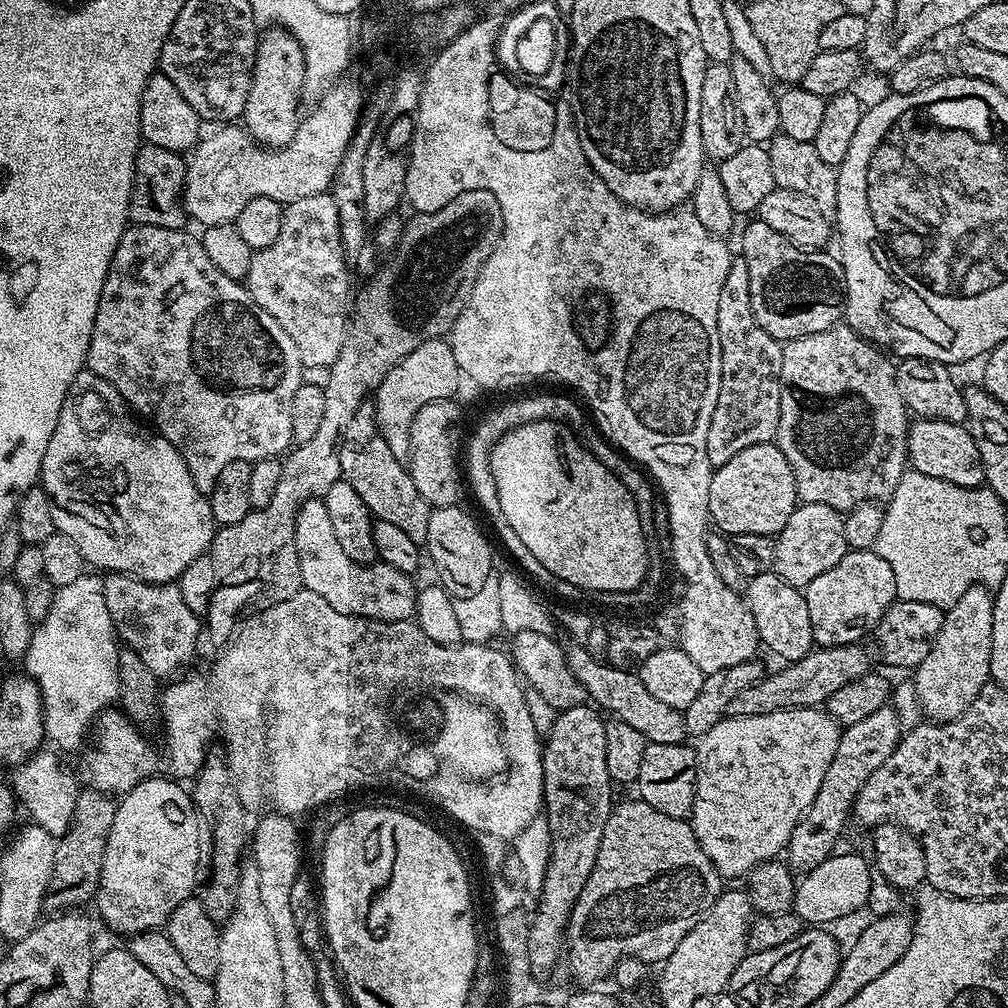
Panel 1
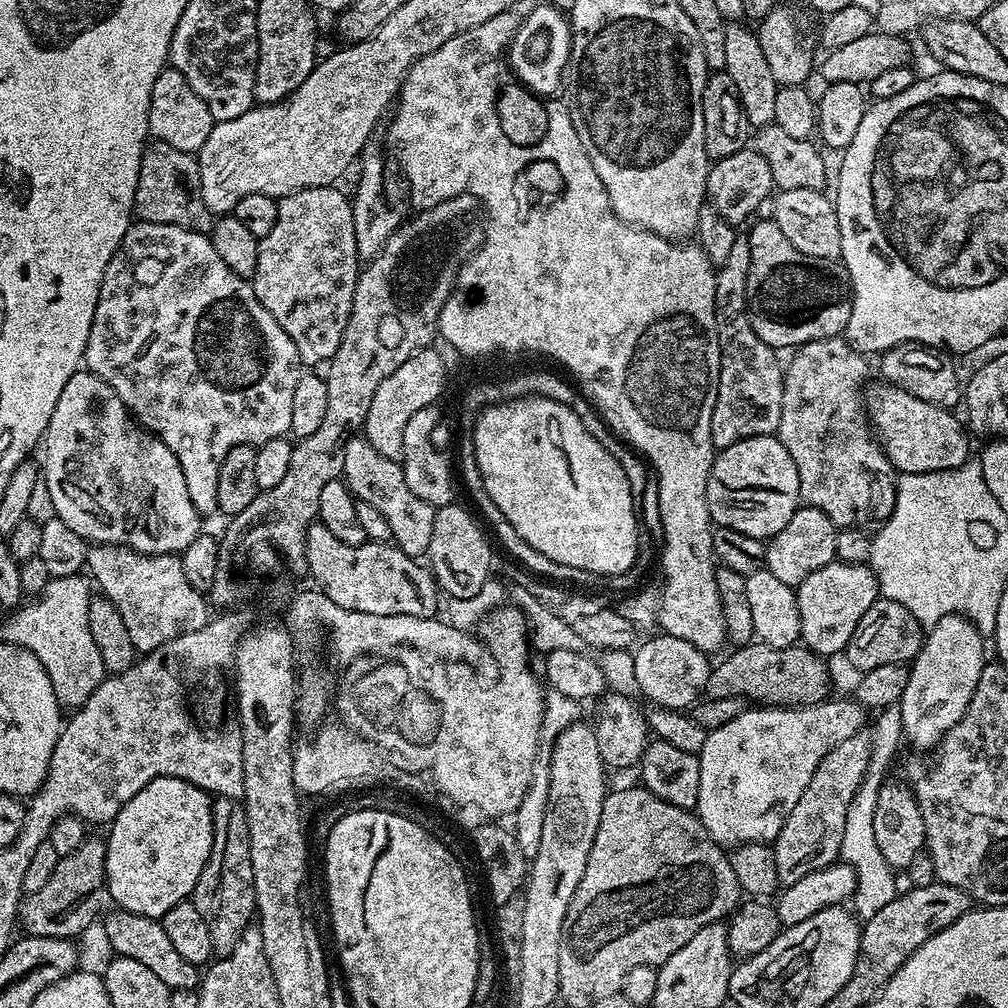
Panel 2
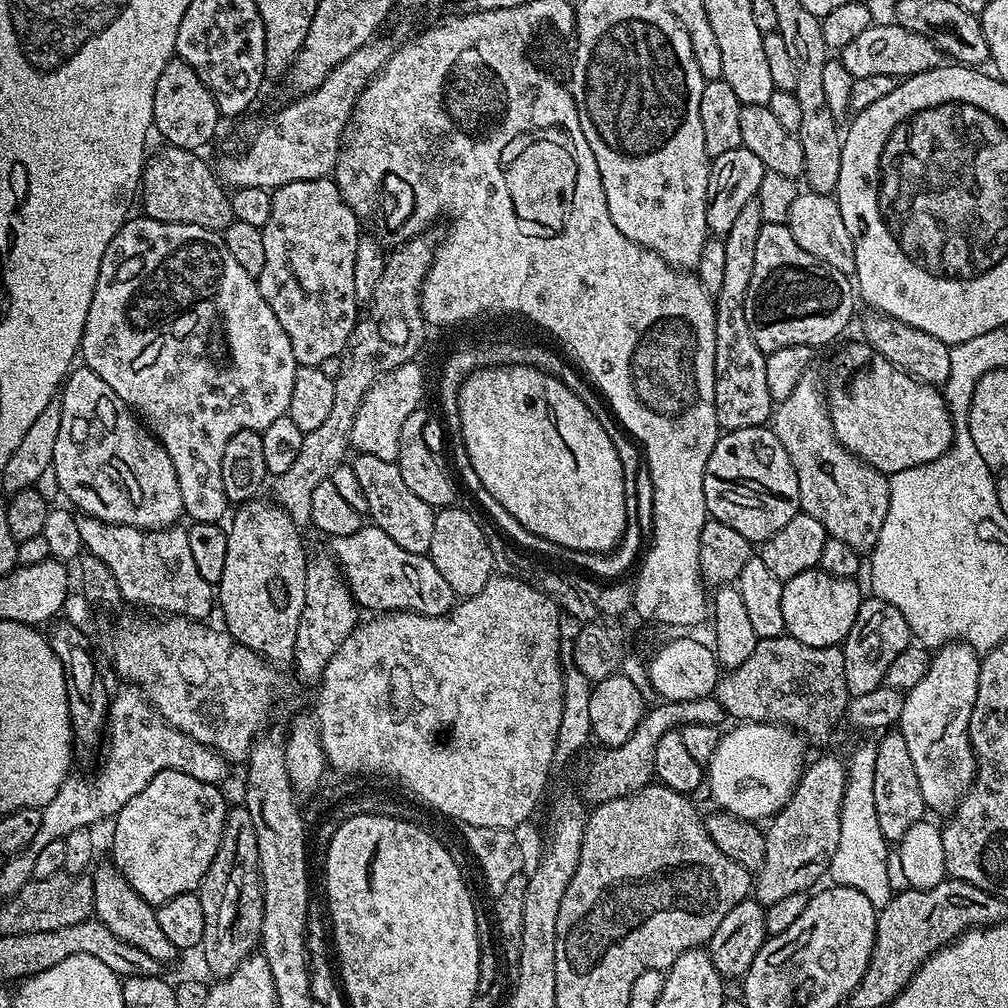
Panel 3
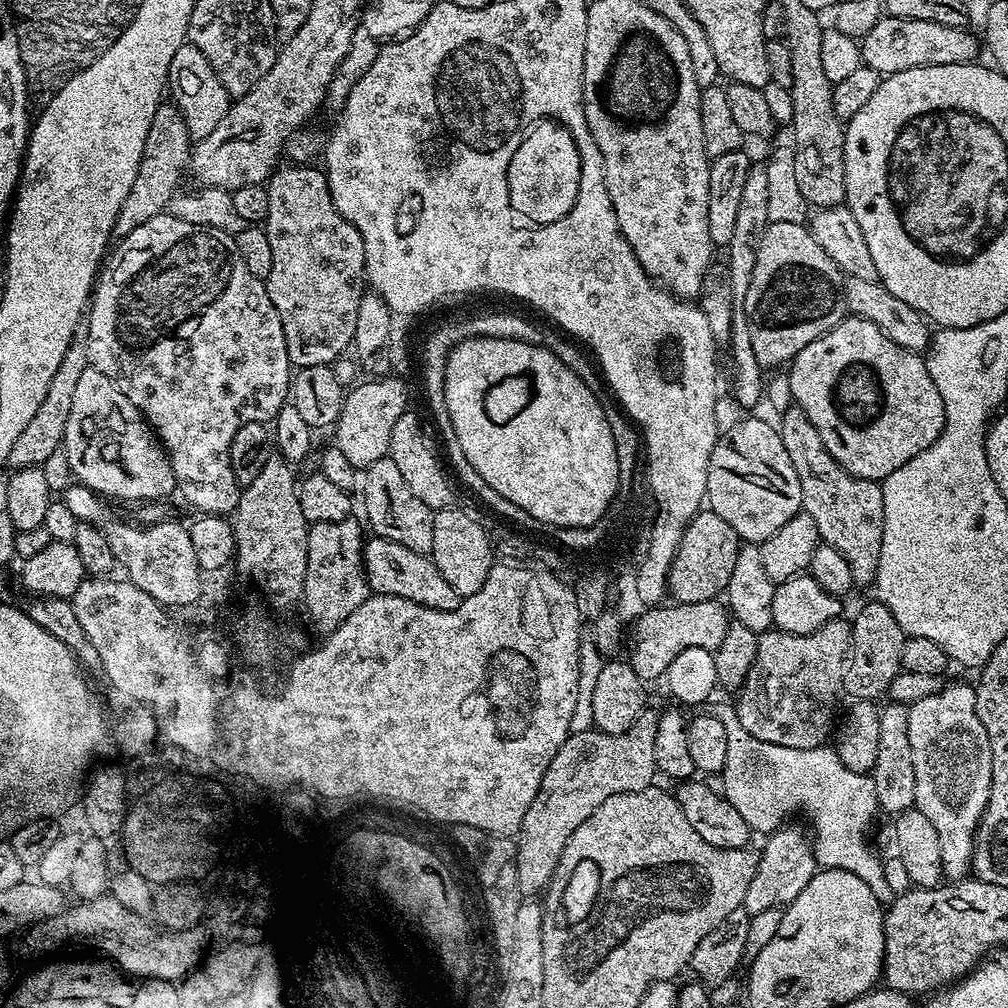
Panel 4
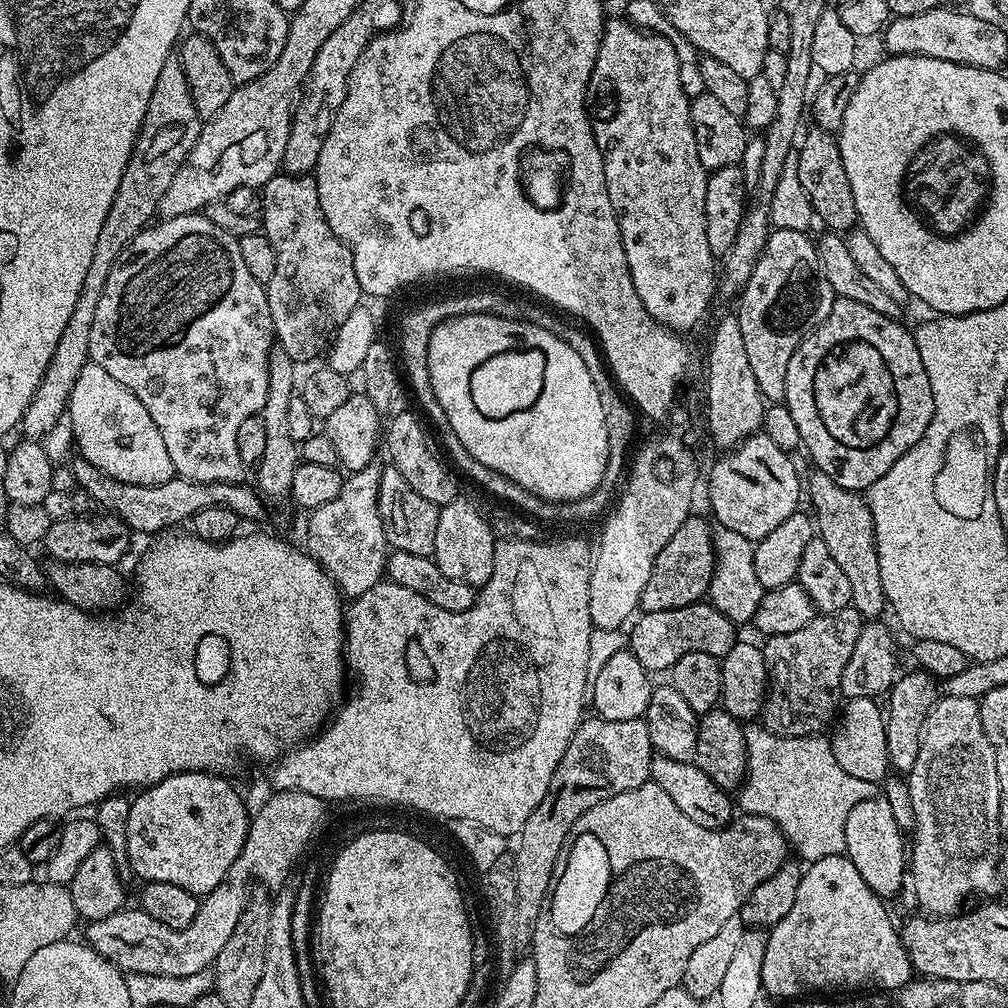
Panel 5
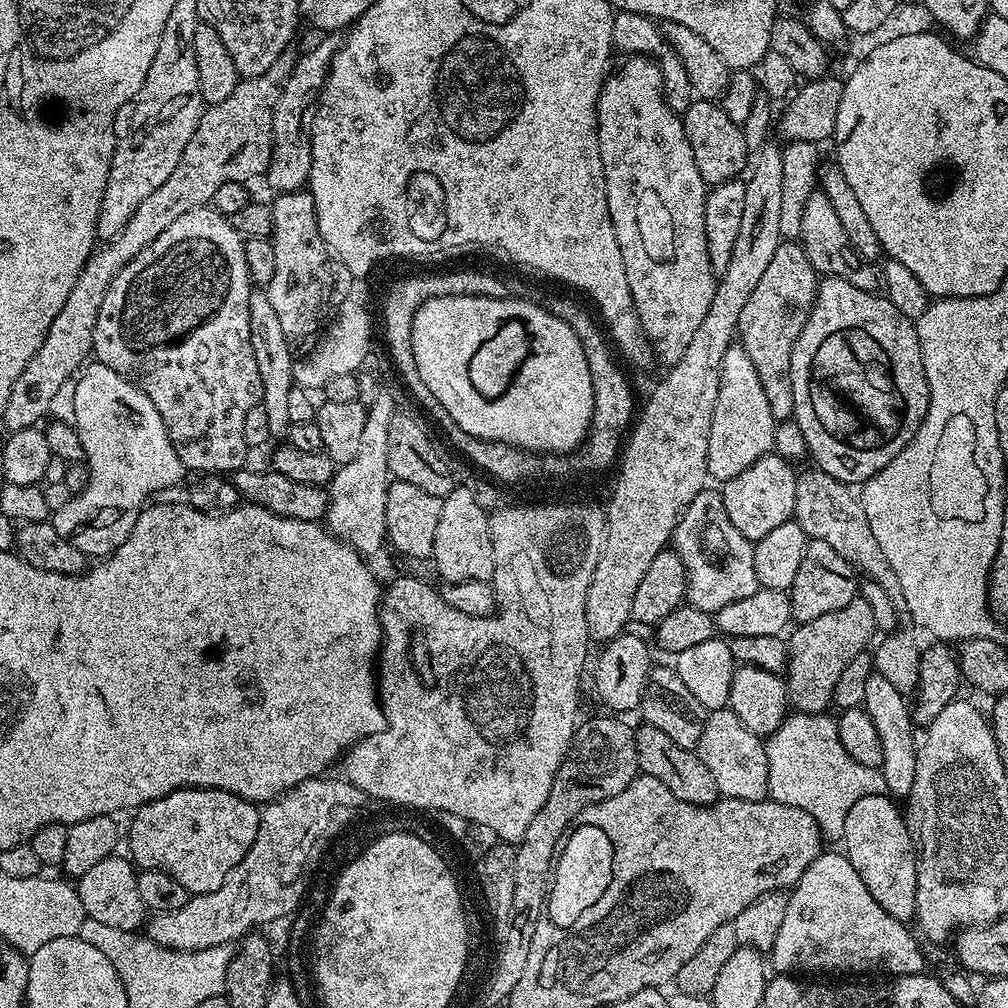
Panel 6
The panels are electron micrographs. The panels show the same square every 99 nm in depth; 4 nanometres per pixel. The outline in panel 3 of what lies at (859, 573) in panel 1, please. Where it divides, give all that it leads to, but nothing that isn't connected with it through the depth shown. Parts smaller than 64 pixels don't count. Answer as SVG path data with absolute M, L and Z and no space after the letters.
M819 567L806 570L802 574L794 574L794 578L783 581L782 590L782 616L784 631L793 636L798 642L806 646L818 646L819 648L835 648L843 645L844 640L850 634L854 622L858 618L858 610L862 603L860 588L855 579L836 578L834 574L821 572Z

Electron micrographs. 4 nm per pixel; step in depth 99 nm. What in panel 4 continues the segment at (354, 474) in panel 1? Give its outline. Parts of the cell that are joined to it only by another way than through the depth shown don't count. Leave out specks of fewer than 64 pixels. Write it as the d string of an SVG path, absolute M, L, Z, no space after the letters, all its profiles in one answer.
M387 455L363 469L362 488L364 484L364 512L368 515L367 527L375 535L386 538L390 542L398 542L398 546L406 546L406 550L431 553L434 546L434 510L421 502L406 486L398 466L391 456Z

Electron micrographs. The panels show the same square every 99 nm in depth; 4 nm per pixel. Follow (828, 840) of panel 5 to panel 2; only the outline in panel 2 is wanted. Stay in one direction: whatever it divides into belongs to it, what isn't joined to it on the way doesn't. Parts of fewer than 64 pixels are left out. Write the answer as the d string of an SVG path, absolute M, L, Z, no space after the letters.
M881 708L875 716L876 721L872 728L870 724L870 766L866 766L866 774L862 778L862 786L858 786L858 794L854 794L854 802L850 802L850 810L846 814L846 834L842 834L840 847L840 860L851 866L856 875L856 893L850 904L861 921L874 918L874 914L878 914L878 910L883 910L889 902L894 902L898 894L897 873L886 862L886 858L882 858L882 850L878 850L878 841L874 839L874 809L878 807L878 790L886 783L889 775L888 767L891 766L900 744L905 743L902 710L888 712Z

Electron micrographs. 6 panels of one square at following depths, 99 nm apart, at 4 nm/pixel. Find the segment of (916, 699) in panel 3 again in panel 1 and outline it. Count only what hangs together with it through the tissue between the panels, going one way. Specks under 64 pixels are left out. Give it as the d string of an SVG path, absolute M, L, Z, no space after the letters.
M973 584L958 602L949 604L942 622L942 630L938 630L938 638L934 646L930 646L930 654L922 658L922 662L914 669L914 683L917 690L918 702L921 704L923 715L932 722L951 722L957 720L978 698L982 686L990 683L990 650L992 649L992 635L994 634L994 596L983 584Z

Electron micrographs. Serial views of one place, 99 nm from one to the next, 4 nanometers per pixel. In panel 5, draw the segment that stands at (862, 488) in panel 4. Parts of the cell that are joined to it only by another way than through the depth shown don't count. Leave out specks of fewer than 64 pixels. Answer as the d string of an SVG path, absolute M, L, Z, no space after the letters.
M812 470L806 476L806 496L807 499L808 496L812 499L811 511L814 513L814 528L819 539L826 542L830 554L838 561L838 566L850 581L851 607L856 608L865 621L879 621L883 617L880 615L888 608L888 599L882 590L882 570L878 566L874 518L867 499L859 492L851 492L838 486L834 478L819 470Z

